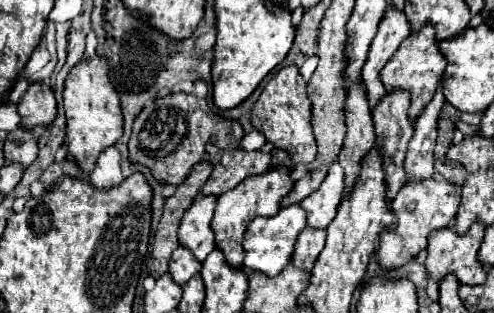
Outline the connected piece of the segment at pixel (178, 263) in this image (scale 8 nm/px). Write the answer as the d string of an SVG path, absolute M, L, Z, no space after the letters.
M177 247L169 261L169 275L173 277L173 281L183 285L193 275L197 275L197 271L201 271L201 263L197 263L197 259L193 259L193 255L185 251L185 247Z

